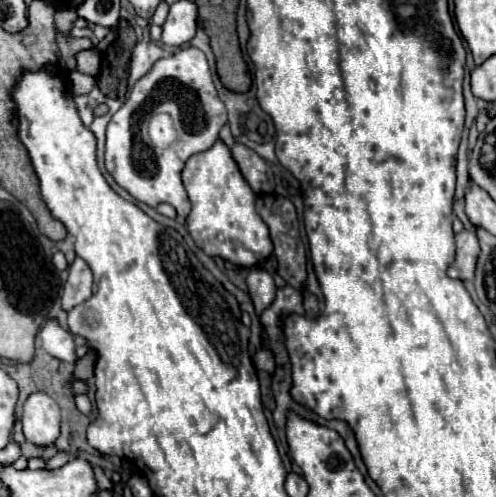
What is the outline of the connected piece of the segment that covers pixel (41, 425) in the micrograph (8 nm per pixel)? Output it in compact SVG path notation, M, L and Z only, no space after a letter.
M33 392L23 404L21 424L27 442L35 446L51 446L59 438L59 406L47 394Z

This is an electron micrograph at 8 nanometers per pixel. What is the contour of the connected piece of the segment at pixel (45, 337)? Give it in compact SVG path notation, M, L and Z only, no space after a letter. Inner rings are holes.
M49 320L39 330L41 346L61 362L77 362L73 334L65 330L57 320Z

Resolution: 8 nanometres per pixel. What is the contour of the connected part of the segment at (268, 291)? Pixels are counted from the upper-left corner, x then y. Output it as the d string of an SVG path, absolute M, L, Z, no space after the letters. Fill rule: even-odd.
M253 268L247 276L247 288L249 288L249 296L253 300L255 312L259 316L265 308L269 308L275 300L275 284L273 278L259 268Z

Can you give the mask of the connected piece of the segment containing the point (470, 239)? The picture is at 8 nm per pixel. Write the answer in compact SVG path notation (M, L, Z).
M463 230L461 234L455 236L457 242L457 252L455 252L455 262L449 268L451 278L459 280L473 280L475 274L475 262L479 256L479 242L473 230Z

